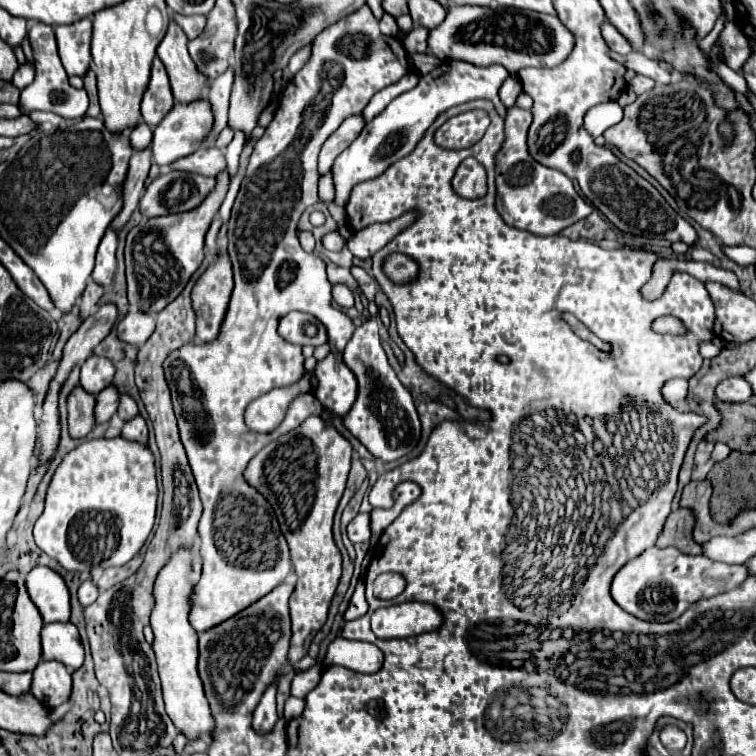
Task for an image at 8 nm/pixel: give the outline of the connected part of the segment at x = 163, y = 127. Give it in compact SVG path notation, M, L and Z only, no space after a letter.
M203 97L203 99L197 99L195 103L175 103L173 109L153 131L153 143L151 143L153 161L159 167L167 167L171 161L195 153L205 141L205 137L211 133L213 125L215 125L215 115L209 99Z

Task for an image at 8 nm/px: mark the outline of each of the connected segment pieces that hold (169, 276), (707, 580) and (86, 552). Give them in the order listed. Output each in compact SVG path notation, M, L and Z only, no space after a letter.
M223 169L223 175L217 175L215 181L217 181L215 189L211 191L211 195L207 195L207 199L203 199L203 205L195 207L195 211L185 211L179 215L161 215L129 229L125 241L125 265L127 265L127 295L131 307L151 313L161 311L181 293L191 273L197 271L197 267L203 261L205 233L229 189L231 181L229 171Z
M651 547L643 551L639 557L627 561L617 571L611 583L611 597L621 609L643 621L667 623L681 617L681 613L689 609L695 601L729 591L737 587L745 577L747 577L747 569L743 565L717 563L703 555L691 557L675 547L667 547L667 549Z
M123 437L91 439L69 451L57 467L45 499L45 509L35 523L33 535L39 549L61 563L67 571L89 571L93 565L125 565L145 543L155 523L157 481L155 457L143 443Z

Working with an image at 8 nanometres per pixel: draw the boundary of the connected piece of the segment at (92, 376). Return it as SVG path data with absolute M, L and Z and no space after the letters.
M91 355L81 365L81 387L85 391L91 391L93 395L97 395L99 391L103 391L111 383L113 373L115 373L115 367L111 365L109 359Z

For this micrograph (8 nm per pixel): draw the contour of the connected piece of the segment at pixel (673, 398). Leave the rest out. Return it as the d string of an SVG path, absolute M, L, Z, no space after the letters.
M669 379L663 387L661 387L661 395L667 403L671 405L679 405L685 395L687 395L687 379Z

